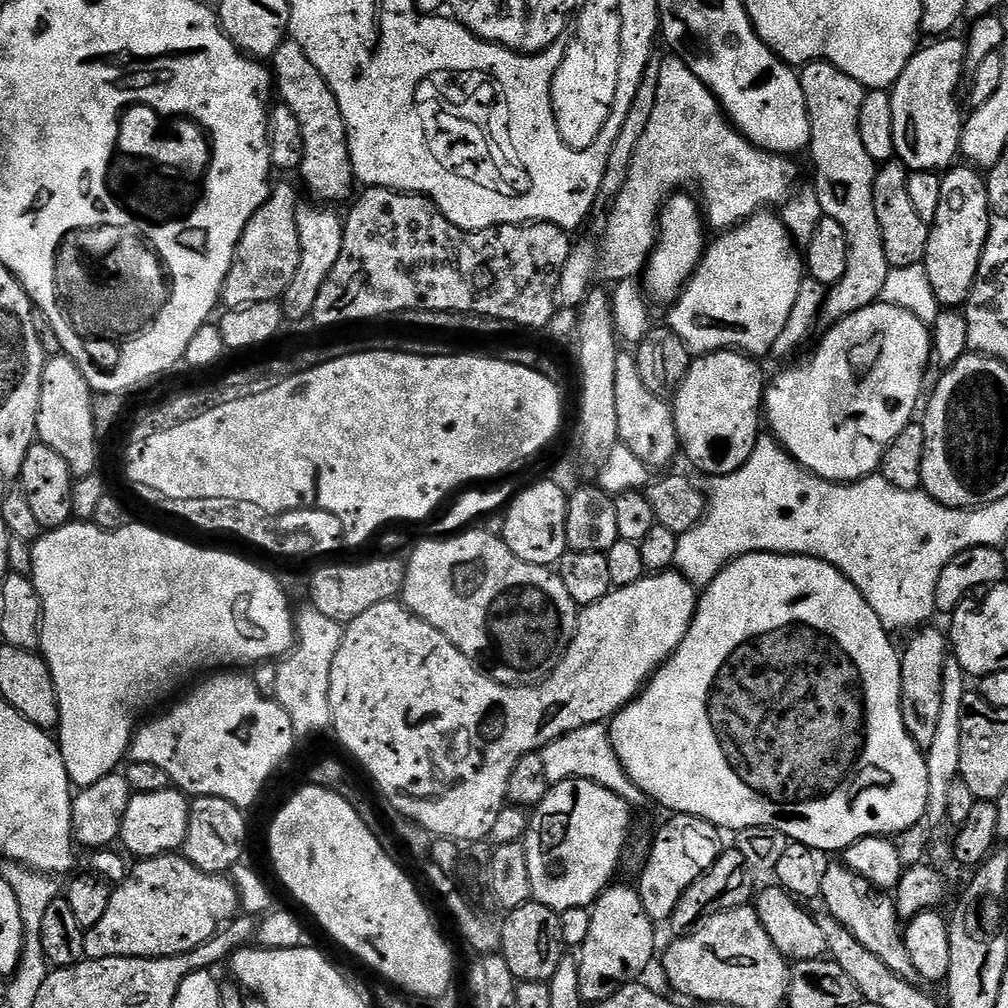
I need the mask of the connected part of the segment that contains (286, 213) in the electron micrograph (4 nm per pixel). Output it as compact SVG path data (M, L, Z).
M277 183L268 196L268 201L255 212L236 247L234 262L224 283L222 304L225 309L245 308L258 302L279 301L286 286L298 270L300 247L298 246L298 226L296 192L288 184Z

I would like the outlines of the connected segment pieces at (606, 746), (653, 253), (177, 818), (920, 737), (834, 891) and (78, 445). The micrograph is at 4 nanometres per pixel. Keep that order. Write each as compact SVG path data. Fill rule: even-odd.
M591 724L581 730L566 732L562 738L541 749L540 753L545 763L546 778L551 785L571 779L586 779L613 790L628 803L639 806L647 801L645 793L632 782L621 766L609 729L604 724Z
M673 194L660 210L658 221L658 235L650 249L646 260L646 267L642 272L642 288L649 297L653 296L658 303L667 305L675 301L684 290L688 279L696 272L700 259L704 256L706 239L706 221L702 209L691 195ZM649 292L649 293L648 293ZM668 300L668 301L667 301Z
M169 786L157 792L138 792L130 798L130 806L126 806L126 818L122 818L119 843L124 844L123 851L129 857L149 860L155 856L167 856L181 851L186 842L186 826L190 826L190 810L192 805L189 797L175 786Z
M924 626L915 633L916 636L905 648L900 657L900 705L902 718L906 722L906 730L910 738L928 749L930 742L938 731L938 718L942 711L942 674L946 662L950 659L950 640L933 626Z
M836 862L824 868L819 899L824 900L823 907L827 912L838 918L838 922L842 922L842 926L846 926L846 930L850 930L850 934L854 934L854 938L858 938L858 942L862 942L862 946L874 954L874 958L882 958L882 962L886 962L894 974L906 980L912 982L917 979L914 965L910 963L910 954L906 954L902 917L891 895L873 888L870 882L866 882L866 878L854 874L854 870L842 862Z
M58 355L44 361L42 370L42 390L40 391L40 405L36 419L36 435L39 443L50 446L57 454L62 454L66 466L70 466L73 477L91 476L97 471L96 463L100 460L101 441L97 439L94 422L94 406L92 397L94 393L86 382L82 370L78 370L76 363L66 355Z

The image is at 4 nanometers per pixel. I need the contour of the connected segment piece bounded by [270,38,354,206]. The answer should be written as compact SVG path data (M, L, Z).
M285 38L278 46L270 61L270 71L279 103L290 106L294 118L298 118L298 127L302 129L304 157L298 176L304 179L309 194L313 196L309 197L328 206L336 206L339 200L347 201L353 195L354 177L346 122L342 122L342 110L338 110L338 98L334 98L334 90L330 90L326 78L318 74L318 66L306 58L306 50L302 50L302 46L298 46L298 42L291 38Z

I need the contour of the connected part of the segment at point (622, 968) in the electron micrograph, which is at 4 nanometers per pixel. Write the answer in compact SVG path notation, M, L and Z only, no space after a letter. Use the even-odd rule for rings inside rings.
M619 882L605 888L590 911L590 932L578 948L578 982L581 1001L585 1005L598 1006L618 990L643 977L640 975L651 966L652 955L656 952L657 925L650 914L646 914L639 891Z

